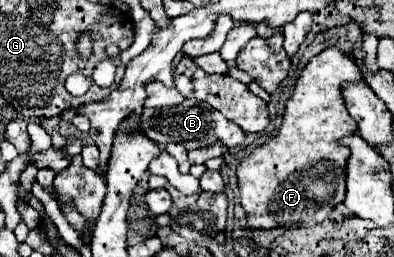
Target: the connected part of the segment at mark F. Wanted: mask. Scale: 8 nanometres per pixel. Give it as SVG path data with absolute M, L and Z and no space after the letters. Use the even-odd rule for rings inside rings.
M336 47L312 57L302 69L286 103L280 131L248 153L236 169L240 205L248 217L248 229L312 227L322 223L342 203L348 151L340 145L340 139L356 131L356 123L342 99L342 81L360 79L362 71L356 61Z

